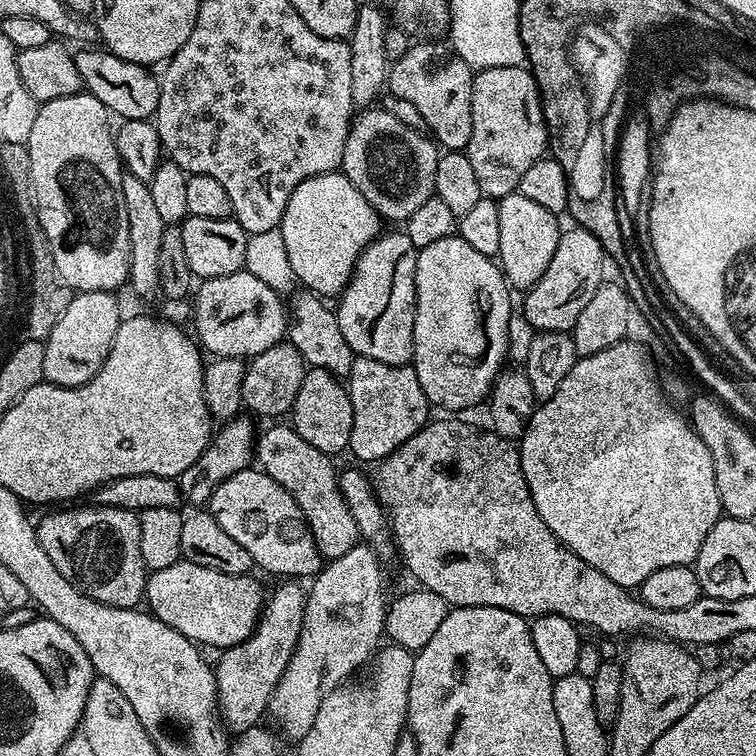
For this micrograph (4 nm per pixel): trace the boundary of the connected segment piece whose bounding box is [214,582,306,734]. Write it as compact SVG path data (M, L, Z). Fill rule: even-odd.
M280 582L273 592L267 593L260 620L250 636L233 648L223 649L220 661L215 661L216 703L223 723L233 733L255 728L265 719L268 702L294 650L304 621L305 589L296 582Z

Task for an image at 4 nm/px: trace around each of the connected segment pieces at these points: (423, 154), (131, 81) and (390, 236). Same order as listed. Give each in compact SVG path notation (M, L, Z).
M372 106L352 121L342 171L381 218L407 222L410 214L435 193L434 170L438 170L440 157L437 145L423 131L406 126L380 106Z
M96 46L85 47L88 48L85 52L77 51L74 56L83 91L98 98L98 102L107 106L113 117L120 116L121 121L152 120L158 110L159 79L152 77L145 65L126 62L113 52L92 47Z
M403 230L396 232L385 231L376 239L365 245L352 276L348 279L343 292L338 297L334 311L338 320L338 327L346 345L356 356L365 356L374 362L383 364L411 365L414 350L414 314L416 313L416 254L418 249L410 242L410 238Z

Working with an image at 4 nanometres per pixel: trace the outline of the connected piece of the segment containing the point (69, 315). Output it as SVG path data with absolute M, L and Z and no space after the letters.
M76 292L66 312L43 341L42 370L44 380L62 388L77 388L88 384L98 374L110 354L114 334L122 319L117 297L110 292Z

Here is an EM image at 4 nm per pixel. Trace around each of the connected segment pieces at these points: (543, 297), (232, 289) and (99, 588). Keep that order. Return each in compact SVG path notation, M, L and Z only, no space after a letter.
M565 227L558 238L554 258L550 258L550 266L546 266L542 278L523 293L526 322L536 332L571 333L574 322L578 322L578 314L582 314L586 302L590 302L594 290L605 283L604 264L606 257L602 246L590 230Z
M247 270L200 280L191 300L192 324L196 327L194 336L199 347L209 352L209 357L244 360L262 354L262 350L270 350L270 346L285 339L290 312L285 301L284 304L280 301L283 300L281 293L266 286L262 278L254 278Z
M64 506L59 510L49 511L52 512L49 516L38 520L36 537L42 550L46 550L46 558L50 558L50 562L54 562L54 566L58 566L62 578L70 581L84 596L119 608L137 607L144 600L146 583L146 569L142 562L142 550L140 549L139 515L121 508L74 507L78 506Z

